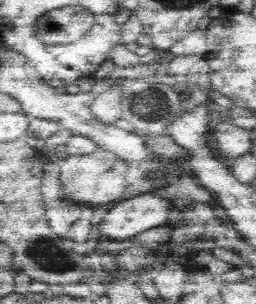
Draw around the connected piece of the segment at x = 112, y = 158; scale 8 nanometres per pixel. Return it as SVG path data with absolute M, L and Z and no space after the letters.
M96 147L86 155L68 155L59 161L59 178L65 195L72 201L100 205L116 201L122 195L128 185L125 179L129 167L129 163L115 153Z

